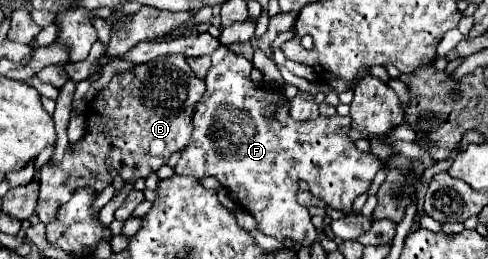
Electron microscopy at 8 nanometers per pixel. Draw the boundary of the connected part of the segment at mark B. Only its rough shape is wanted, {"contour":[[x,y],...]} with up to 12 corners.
{"contour":[[184,56],[114,76],[86,138],[42,166],[52,222],[76,186],[156,172],[192,136],[204,80]]}

